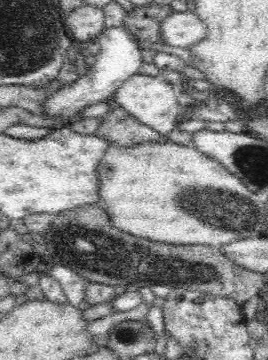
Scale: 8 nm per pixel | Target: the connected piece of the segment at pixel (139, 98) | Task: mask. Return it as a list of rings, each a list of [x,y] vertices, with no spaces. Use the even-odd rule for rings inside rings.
[[[135,73],[129,76],[113,93],[111,99],[143,125],[154,129],[161,136],[176,128],[177,119],[182,115],[182,106],[177,100],[177,90],[160,76]]]

